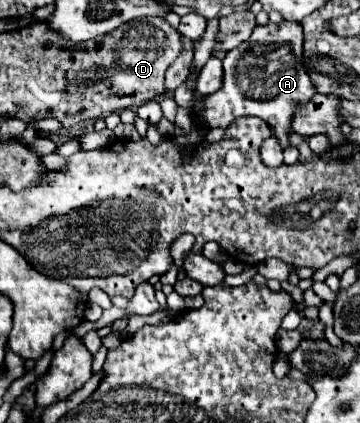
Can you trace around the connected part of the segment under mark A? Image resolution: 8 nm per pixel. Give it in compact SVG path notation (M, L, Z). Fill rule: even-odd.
M298 22L256 26L248 42L242 42L242 46L224 56L224 84L218 92L200 100L202 108L198 116L196 112L192 114L196 126L204 130L228 128L238 116L258 116L268 122L282 148L290 146L288 136L292 134L294 112L316 94L316 86L304 68L302 40L302 26Z

